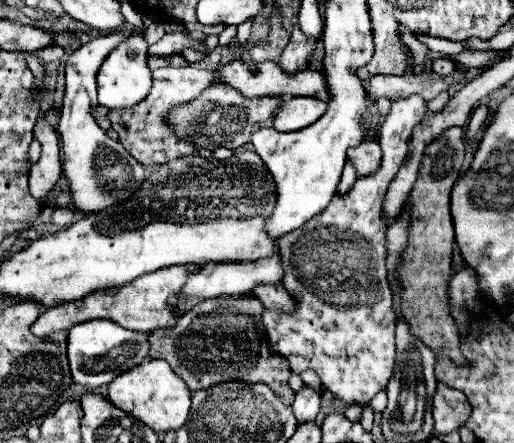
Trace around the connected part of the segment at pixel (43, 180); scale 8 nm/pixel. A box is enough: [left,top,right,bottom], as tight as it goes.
[29,114,61,200]

